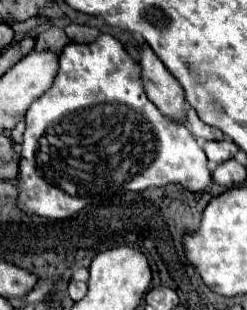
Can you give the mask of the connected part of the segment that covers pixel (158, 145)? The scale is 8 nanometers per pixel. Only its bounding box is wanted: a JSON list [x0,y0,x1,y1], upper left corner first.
[19,35,213,219]

